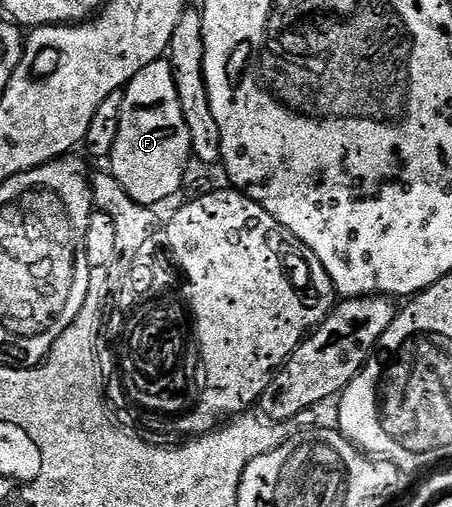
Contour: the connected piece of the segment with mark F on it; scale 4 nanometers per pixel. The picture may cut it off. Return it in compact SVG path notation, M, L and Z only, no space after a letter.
M166 60L146 64L134 80L124 87L122 100L122 120L118 128L118 140L110 155L110 173L121 182L121 187L136 202L146 207L159 207L159 202L181 193L184 179L189 173L188 161L193 161L190 128L186 128L186 120L182 116L182 104L178 104L178 88L174 84L172 65Z

